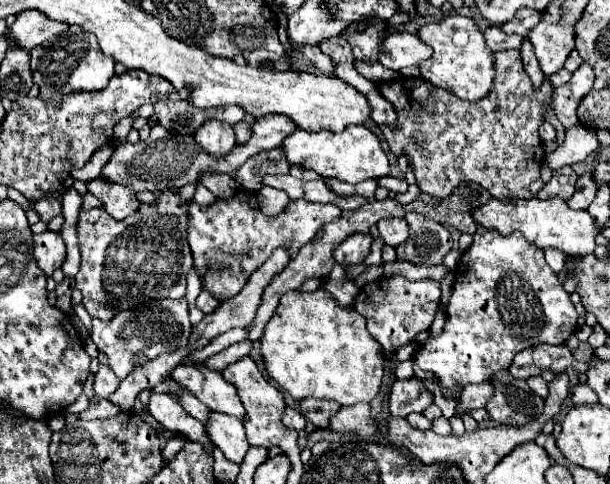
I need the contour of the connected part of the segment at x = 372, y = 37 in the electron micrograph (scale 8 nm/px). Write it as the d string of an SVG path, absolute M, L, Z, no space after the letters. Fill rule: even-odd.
M367 16L357 20L355 24L349 24L341 30L341 36L351 44L355 60L363 62L377 62L379 60L379 46L383 38L387 36L387 22L379 16ZM359 24L365 26L365 30L359 32Z

